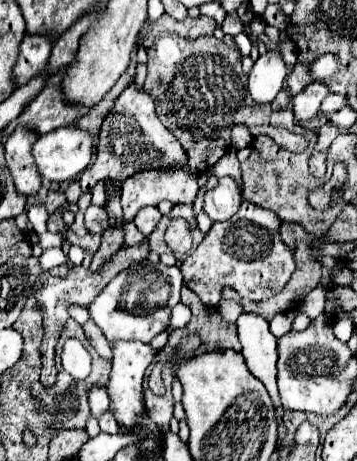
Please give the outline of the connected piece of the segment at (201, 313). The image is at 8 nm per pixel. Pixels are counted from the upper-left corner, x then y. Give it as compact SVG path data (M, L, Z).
M183 286L183 290L181 290L181 302L191 308L193 316L185 328L173 330L173 334L169 336L169 348L175 348L179 344L181 336L197 334L197 336L201 336L201 346L195 352L195 356L203 354L203 352L219 350L219 348L233 348L237 352L241 350L241 344L237 338L237 326L225 322L219 316L219 312L215 312L215 308L203 306L203 302L199 302L199 296L193 290L189 290L187 286Z

